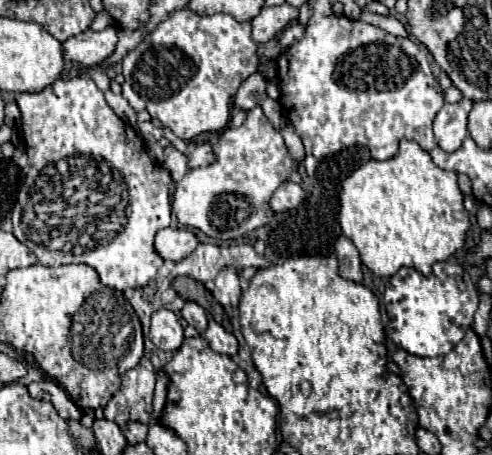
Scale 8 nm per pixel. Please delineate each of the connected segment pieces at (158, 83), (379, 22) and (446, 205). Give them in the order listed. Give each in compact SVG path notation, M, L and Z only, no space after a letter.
M186 7L174 11L124 57L122 95L136 113L148 111L184 141L206 131L222 131L230 119L232 97L256 73L256 51L250 21L238 23L224 13L198 15Z
M360 11L360 19L364 23L370 23L370 25L376 25L376 27L382 27L384 31L396 35L396 37L408 37L408 31L406 27L392 15L388 17L382 17L382 15L376 15L376 13L370 13L370 11Z
M402 141L396 157L388 161L368 161L344 179L340 195L340 227L344 235L358 247L362 263L374 275L390 277L400 267L414 267L428 277L436 261L446 261L464 249L470 217L464 209L464 195L458 187L458 175L454 171L440 169L430 159L430 153L418 143Z

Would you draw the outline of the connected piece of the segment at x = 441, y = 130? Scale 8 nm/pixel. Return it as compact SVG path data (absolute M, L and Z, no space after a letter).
M462 99L460 103L454 103L454 105L446 103L438 111L434 119L434 137L436 137L438 147L452 153L462 145L462 141L468 135L466 117L468 117L470 107L472 107L472 101Z

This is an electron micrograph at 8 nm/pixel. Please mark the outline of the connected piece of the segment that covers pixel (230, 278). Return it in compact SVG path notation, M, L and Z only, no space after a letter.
M226 267L218 273L216 281L214 281L214 299L222 305L222 307L238 307L238 299L240 299L240 279L238 273L232 267Z

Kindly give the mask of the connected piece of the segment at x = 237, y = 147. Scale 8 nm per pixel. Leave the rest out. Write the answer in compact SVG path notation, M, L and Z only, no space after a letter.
M260 107L250 109L246 121L240 127L236 129L228 127L214 143L214 163L210 163L204 169L190 169L186 177L180 183L176 183L176 191L172 197L172 211L176 213L180 225L198 229L216 241L244 237L246 233L266 225L274 217L274 211L270 209L270 197L282 183L290 179L290 175L296 169L298 163L290 157L280 131L274 129L274 125L266 119Z

